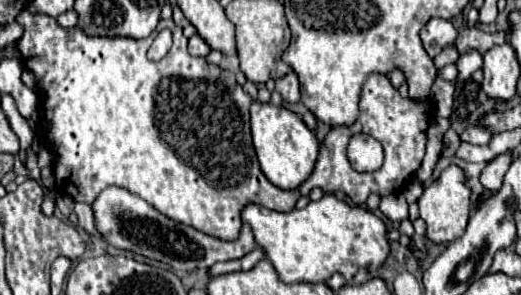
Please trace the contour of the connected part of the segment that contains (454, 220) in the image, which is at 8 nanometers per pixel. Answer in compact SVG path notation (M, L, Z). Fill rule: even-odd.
M450 164L420 196L420 218L426 222L426 238L434 244L448 244L460 238L464 234L466 224L468 224L468 214L470 214L470 188L464 184L464 172L456 166Z

